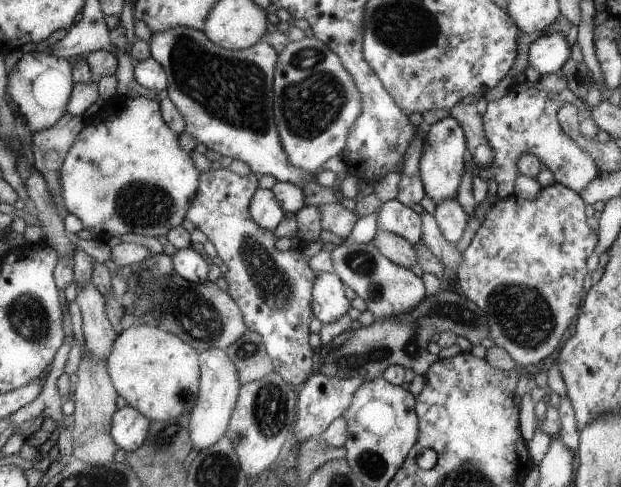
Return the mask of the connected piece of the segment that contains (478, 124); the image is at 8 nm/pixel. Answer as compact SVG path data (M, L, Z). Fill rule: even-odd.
M455 103L449 108L449 115L461 124L466 134L466 147L472 154L478 145L488 145L482 129L482 117L476 112L475 104Z

